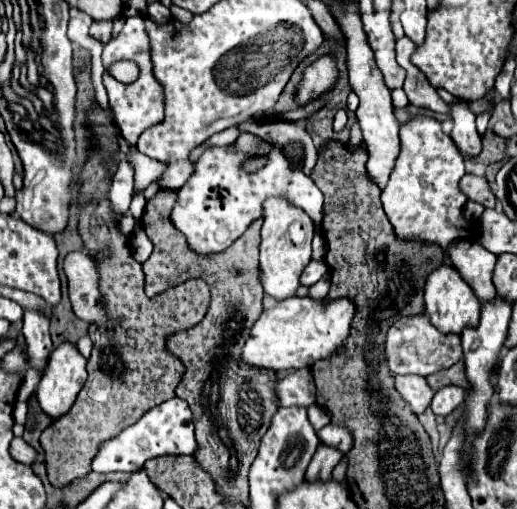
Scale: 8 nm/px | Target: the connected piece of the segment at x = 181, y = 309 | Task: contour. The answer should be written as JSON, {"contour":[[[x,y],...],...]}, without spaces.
{"contour":[[[94,103],[92,109],[86,113],[86,131],[90,133],[90,155],[82,167],[82,173],[78,175],[76,191],[78,191],[78,233],[86,245],[86,249],[96,259],[96,267],[100,273],[100,293],[104,301],[104,311],[108,317],[112,317],[106,325],[90,325],[90,339],[94,343],[92,355],[88,359],[88,379],[82,387],[82,391],[76,397],[76,403],[70,407],[68,413],[54,419],[40,435],[40,443],[44,447],[46,455],[46,467],[48,467],[48,479],[54,487],[64,487],[74,479],[84,477],[90,471],[90,461],[98,449],[98,445],[104,439],[114,437],[114,433],[120,433],[120,429],[132,425],[138,417],[142,417],[148,409],[154,405],[160,405],[162,401],[174,397],[174,391],[184,375],[184,365],[180,359],[176,359],[166,349],[166,339],[172,333],[190,329],[204,319],[208,309],[208,285],[202,279],[188,279],[180,285],[174,285],[174,289],[168,289],[154,299],[150,299],[144,293],[144,273],[142,265],[132,257],[130,249],[130,237],[120,231],[118,217],[112,213],[108,191],[110,191],[110,165],[118,161],[120,145],[118,145],[118,125],[114,121],[112,111],[102,109],[98,103]]]}

